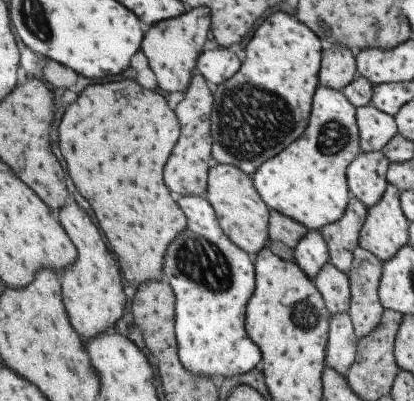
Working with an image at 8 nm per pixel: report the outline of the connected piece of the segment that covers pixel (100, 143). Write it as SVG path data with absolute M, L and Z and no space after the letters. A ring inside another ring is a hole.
M133 79L121 81L107 81L107 83L93 83L87 85L77 101L73 101L59 127L59 149L63 153L67 171L79 189L79 193L89 201L93 207L99 227L103 229L110 249L118 260L120 272L125 279L140 285L149 279L159 279L163 271L163 257L167 245L185 229L187 219L179 205L173 201L169 189L163 183L163 167L171 155L179 139L179 123L175 113L169 109L163 95L149 91ZM81 163L91 163L89 167Z

